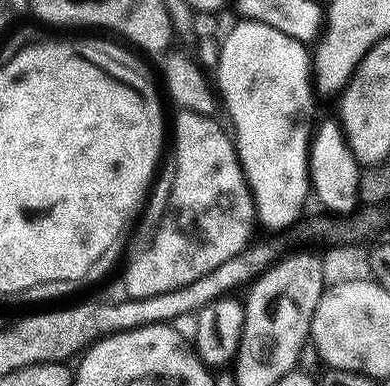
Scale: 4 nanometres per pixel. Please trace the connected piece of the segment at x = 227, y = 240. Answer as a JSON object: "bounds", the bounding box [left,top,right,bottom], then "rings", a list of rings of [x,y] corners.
{"bounds":[124,109,257,299],"rings":[[[184,109],[176,112],[177,120],[171,123],[171,143],[173,139],[173,184],[169,187],[169,212],[157,227],[157,236],[149,243],[142,255],[137,255],[125,271],[124,294],[131,299],[155,297],[159,293],[171,293],[183,285],[191,285],[195,277],[211,273],[223,261],[241,254],[250,246],[257,210],[253,208],[253,194],[245,180],[245,170],[237,157],[237,148],[230,132],[216,122],[216,118],[200,115]]]}

